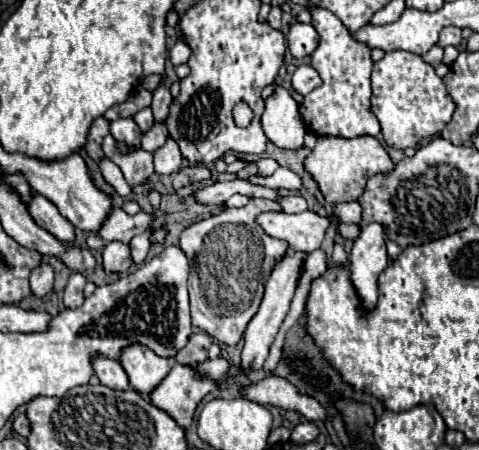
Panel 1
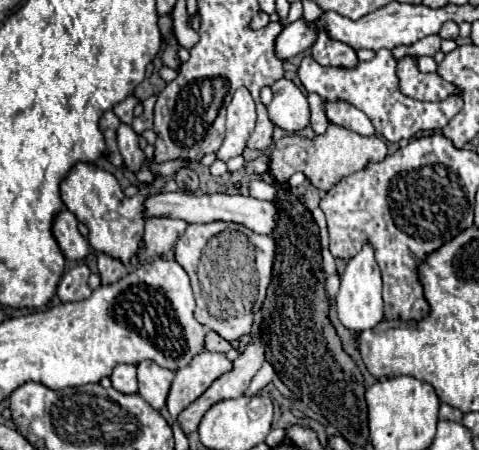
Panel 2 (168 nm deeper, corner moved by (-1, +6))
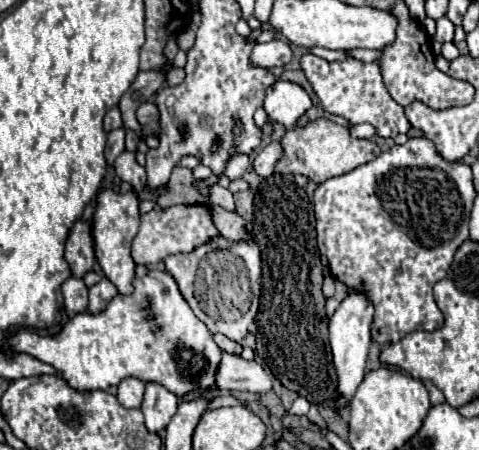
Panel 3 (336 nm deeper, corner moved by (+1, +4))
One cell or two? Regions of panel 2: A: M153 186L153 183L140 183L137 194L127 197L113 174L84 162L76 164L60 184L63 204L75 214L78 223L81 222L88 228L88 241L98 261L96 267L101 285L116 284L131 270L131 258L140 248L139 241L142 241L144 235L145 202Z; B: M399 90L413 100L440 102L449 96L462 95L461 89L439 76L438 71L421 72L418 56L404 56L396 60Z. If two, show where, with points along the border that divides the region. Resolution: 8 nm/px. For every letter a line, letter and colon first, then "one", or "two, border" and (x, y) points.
A: two, border (96, 255), (99, 252), (106, 253), (120, 260), (129, 268)
B: one

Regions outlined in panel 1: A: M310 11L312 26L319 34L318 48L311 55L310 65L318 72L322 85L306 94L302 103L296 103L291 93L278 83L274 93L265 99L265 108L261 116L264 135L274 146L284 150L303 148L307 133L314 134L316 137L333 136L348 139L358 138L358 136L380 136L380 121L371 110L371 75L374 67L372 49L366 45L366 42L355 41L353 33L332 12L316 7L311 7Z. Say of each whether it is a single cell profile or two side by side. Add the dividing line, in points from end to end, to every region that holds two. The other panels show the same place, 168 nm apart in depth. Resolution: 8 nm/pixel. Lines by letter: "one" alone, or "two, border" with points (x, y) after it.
A: two, border (299, 103), (298, 110), (307, 132)

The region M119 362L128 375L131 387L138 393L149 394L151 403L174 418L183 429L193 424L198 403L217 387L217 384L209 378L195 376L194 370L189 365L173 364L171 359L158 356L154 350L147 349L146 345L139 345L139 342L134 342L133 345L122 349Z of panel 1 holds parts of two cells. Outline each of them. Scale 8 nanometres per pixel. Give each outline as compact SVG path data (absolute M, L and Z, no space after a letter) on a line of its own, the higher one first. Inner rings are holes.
M134 342L122 349L119 362L128 375L131 387L138 393L149 394L170 373L172 360L163 358Z
M174 363L170 373L149 396L156 408L164 410L180 427L187 429L193 424L198 403L216 387L209 378L195 376L189 365Z

